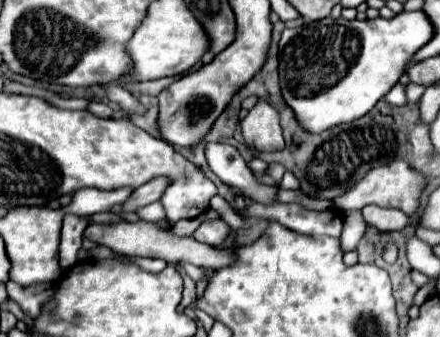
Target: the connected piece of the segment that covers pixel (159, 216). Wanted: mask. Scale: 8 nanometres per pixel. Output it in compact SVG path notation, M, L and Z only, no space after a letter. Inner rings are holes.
M152 202L148 206L142 206L142 208L136 210L136 214L142 220L146 220L146 222L162 222L162 220L166 220L170 226L174 226L174 222L168 220L168 216L166 216L166 212L164 212L164 208L162 208L160 202Z

